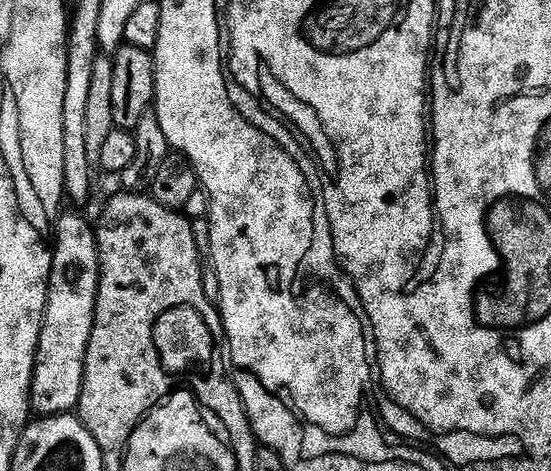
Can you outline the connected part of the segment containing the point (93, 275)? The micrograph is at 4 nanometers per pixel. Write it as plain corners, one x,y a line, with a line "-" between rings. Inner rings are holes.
60,213
53,223
47,299
31,377
31,410
36,415
65,414
78,407
85,348
95,323
93,312
97,300
98,276
98,244
92,224
90,226
79,214

